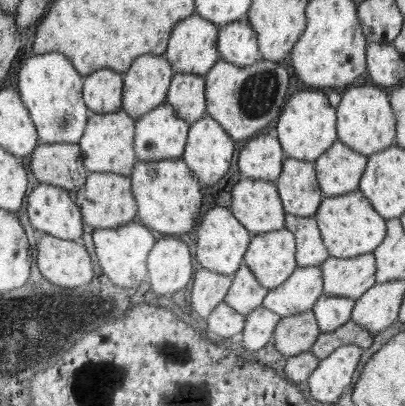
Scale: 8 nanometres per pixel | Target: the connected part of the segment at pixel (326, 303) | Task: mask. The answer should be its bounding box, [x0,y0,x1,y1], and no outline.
[311,295,355,331]

